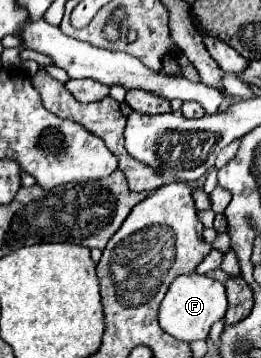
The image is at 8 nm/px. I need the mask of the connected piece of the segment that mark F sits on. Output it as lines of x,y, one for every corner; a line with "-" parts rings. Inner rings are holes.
180,275
170,283
170,289
166,293
166,297
160,303
160,311
158,311
158,319
160,319
160,327
180,339
180,341
196,341
196,339
206,339
210,327
220,321
224,317
228,309
228,301
226,301
226,287
206,275

